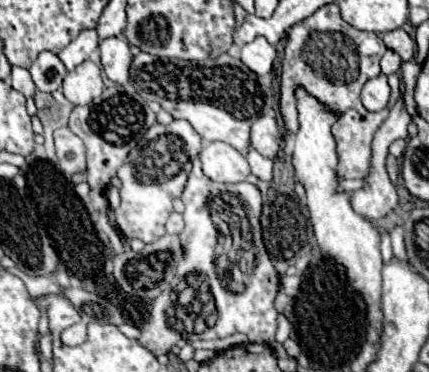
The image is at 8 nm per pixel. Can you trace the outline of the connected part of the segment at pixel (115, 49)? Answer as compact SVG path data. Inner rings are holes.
M108 37L100 41L98 49L100 49L102 67L108 79L120 85L128 83L128 69L132 61L128 41L124 37Z

